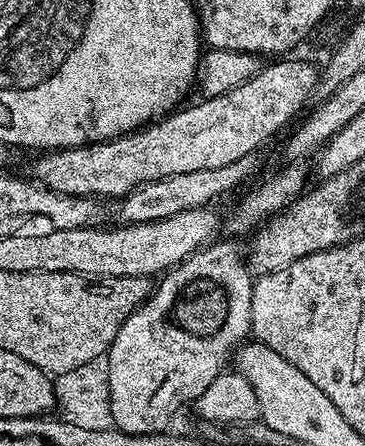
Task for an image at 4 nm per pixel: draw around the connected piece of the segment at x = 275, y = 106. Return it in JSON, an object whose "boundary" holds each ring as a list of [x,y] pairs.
{"boundary":[[[282,57],[277,61],[267,62],[256,73],[256,77],[244,81],[244,85],[236,85],[236,89],[228,89],[228,93],[203,98],[203,103],[194,103],[191,107],[183,106],[153,123],[146,124],[145,127],[115,139],[108,139],[105,143],[86,143],[82,147],[47,150],[39,154],[42,156],[31,165],[29,178],[56,193],[88,195],[117,201],[148,181],[160,181],[176,173],[193,173],[196,169],[220,169],[220,165],[232,165],[232,161],[240,161],[240,157],[257,152],[257,147],[288,122],[305,105],[310,94],[315,94],[320,78],[319,68],[290,58],[294,57]]]}

